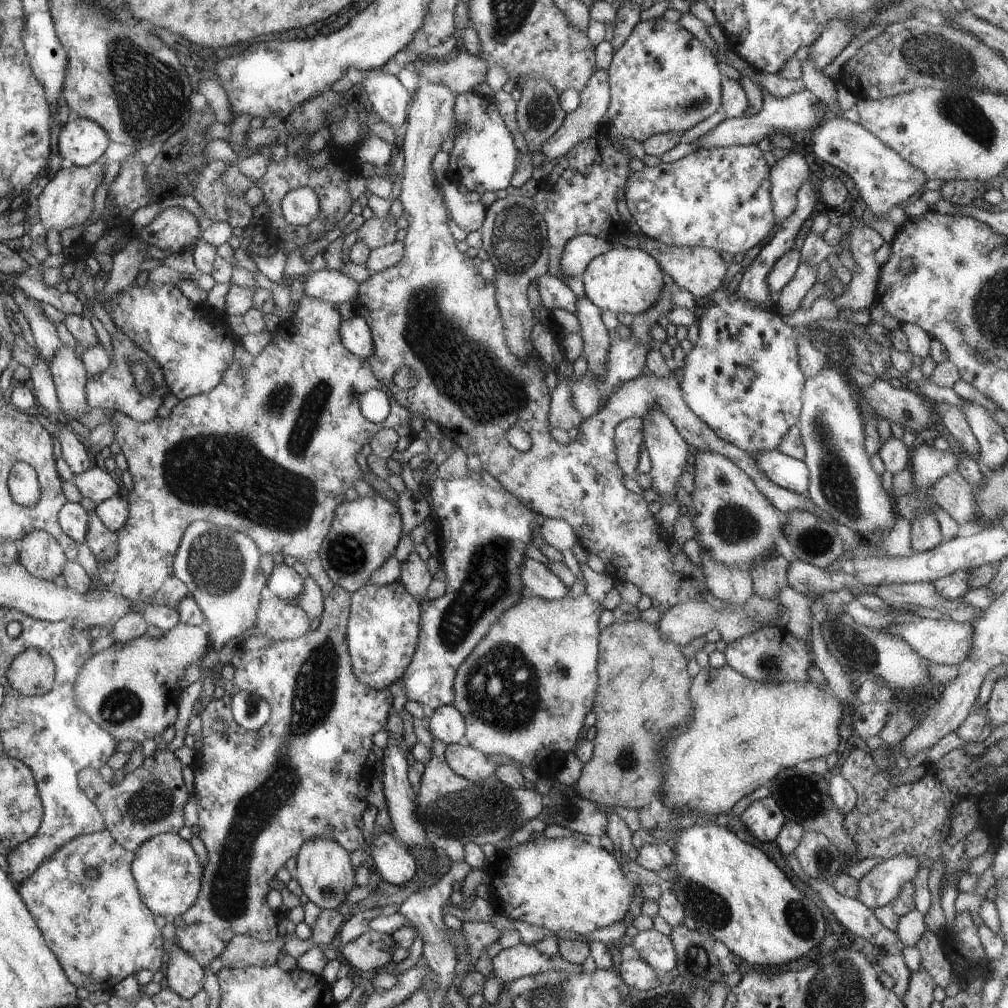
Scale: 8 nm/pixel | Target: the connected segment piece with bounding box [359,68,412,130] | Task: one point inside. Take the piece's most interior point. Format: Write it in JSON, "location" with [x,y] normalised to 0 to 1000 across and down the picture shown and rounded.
{"location":[386,97]}

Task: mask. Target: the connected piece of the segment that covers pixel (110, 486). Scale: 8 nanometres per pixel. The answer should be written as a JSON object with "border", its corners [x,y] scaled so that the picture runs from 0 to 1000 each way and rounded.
{"border":[[[94,462],[81,470],[73,471],[71,478],[77,483],[83,494],[89,494],[95,500],[120,489],[114,471]]]}

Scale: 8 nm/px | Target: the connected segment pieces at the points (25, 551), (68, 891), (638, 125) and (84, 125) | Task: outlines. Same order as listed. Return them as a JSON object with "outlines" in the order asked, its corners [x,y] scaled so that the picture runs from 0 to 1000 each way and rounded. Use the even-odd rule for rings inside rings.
{"outlines":[[[[35,526],[18,539],[19,556],[30,569],[53,577],[63,569],[67,552],[63,543],[48,527]]],[[[107,822],[81,828],[61,839],[28,873],[17,878],[17,884],[36,914],[48,940],[62,957],[66,969],[77,980],[91,984],[111,984],[113,978],[125,968],[141,961],[156,963],[161,958],[163,933],[153,915],[153,907],[141,895],[131,864],[134,846],[125,843]],[[87,861],[98,865],[94,873],[85,870]]],[[[657,17],[636,20],[613,52],[608,54],[607,62],[601,69],[606,87],[606,100],[601,115],[609,131],[638,141],[652,133],[680,131],[690,125],[714,107],[718,75],[712,63],[707,51],[673,22],[663,22]]],[[[77,116],[66,121],[58,135],[58,149],[63,159],[76,166],[89,165],[99,159],[107,145],[106,130],[92,118]]]]}

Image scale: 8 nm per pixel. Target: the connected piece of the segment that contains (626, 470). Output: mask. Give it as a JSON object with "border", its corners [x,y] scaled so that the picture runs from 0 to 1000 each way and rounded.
{"border":[[[634,413],[617,417],[610,425],[612,459],[620,471],[627,472],[633,462],[635,442],[640,437],[638,416]]]}

